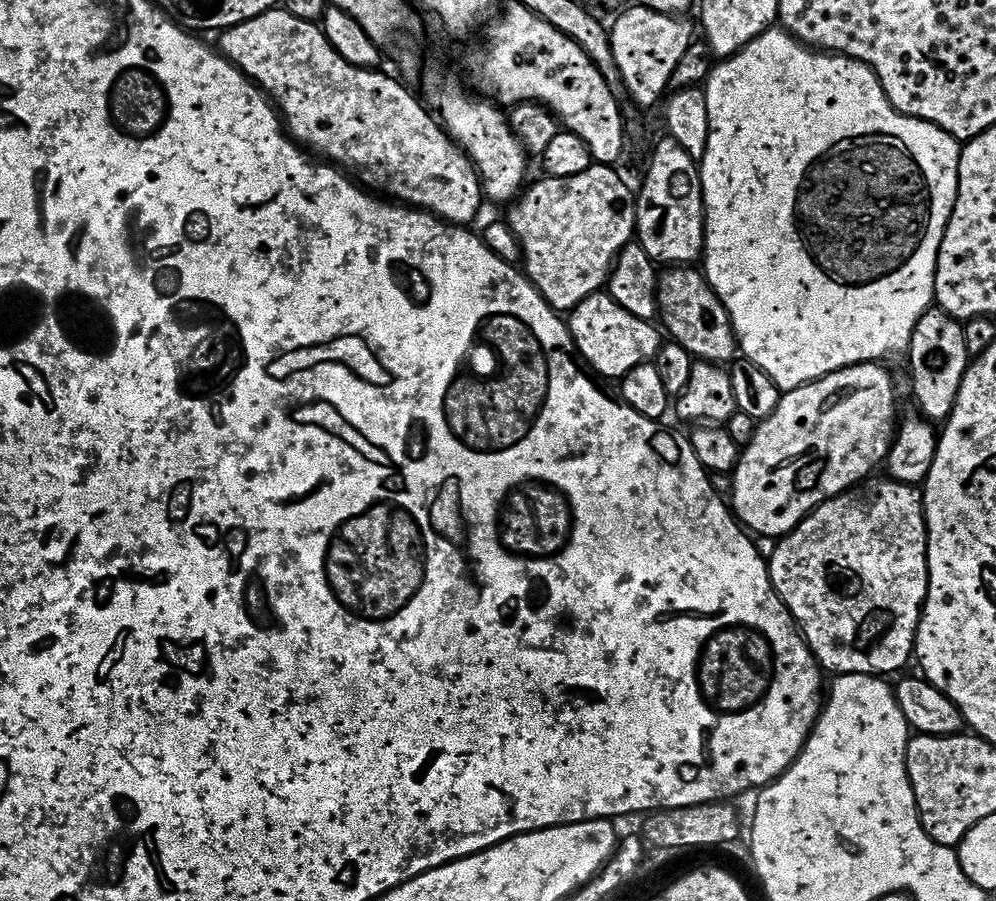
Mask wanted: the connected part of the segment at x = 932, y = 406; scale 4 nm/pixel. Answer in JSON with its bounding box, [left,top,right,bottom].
[907,306,970,419]

